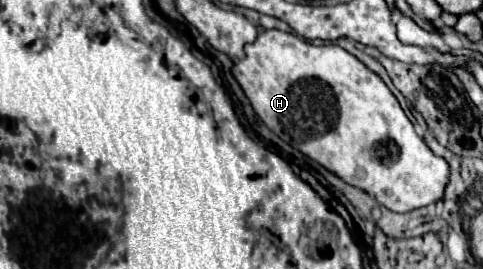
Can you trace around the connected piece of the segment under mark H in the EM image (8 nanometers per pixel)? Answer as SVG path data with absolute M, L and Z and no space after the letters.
M264 30L262 34L258 34L256 42L248 44L244 50L246 58L236 62L232 72L248 100L252 98L254 112L278 138L282 138L308 158L316 160L350 186L372 194L382 206L392 212L410 212L442 200L444 188L448 184L446 160L436 156L426 146L390 88L356 56L336 44L314 46L298 38L296 34L280 30Z

